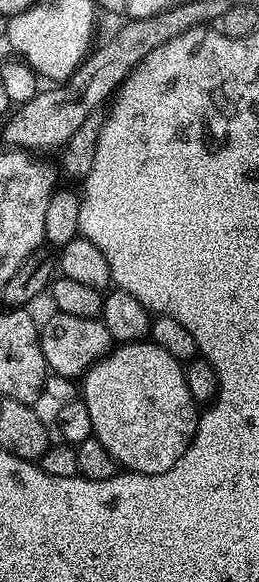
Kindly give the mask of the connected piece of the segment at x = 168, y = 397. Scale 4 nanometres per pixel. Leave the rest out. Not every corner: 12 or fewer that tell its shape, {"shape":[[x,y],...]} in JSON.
{"shape":[[153,340],[83,375],[122,470],[175,467],[197,430],[185,365]]}

